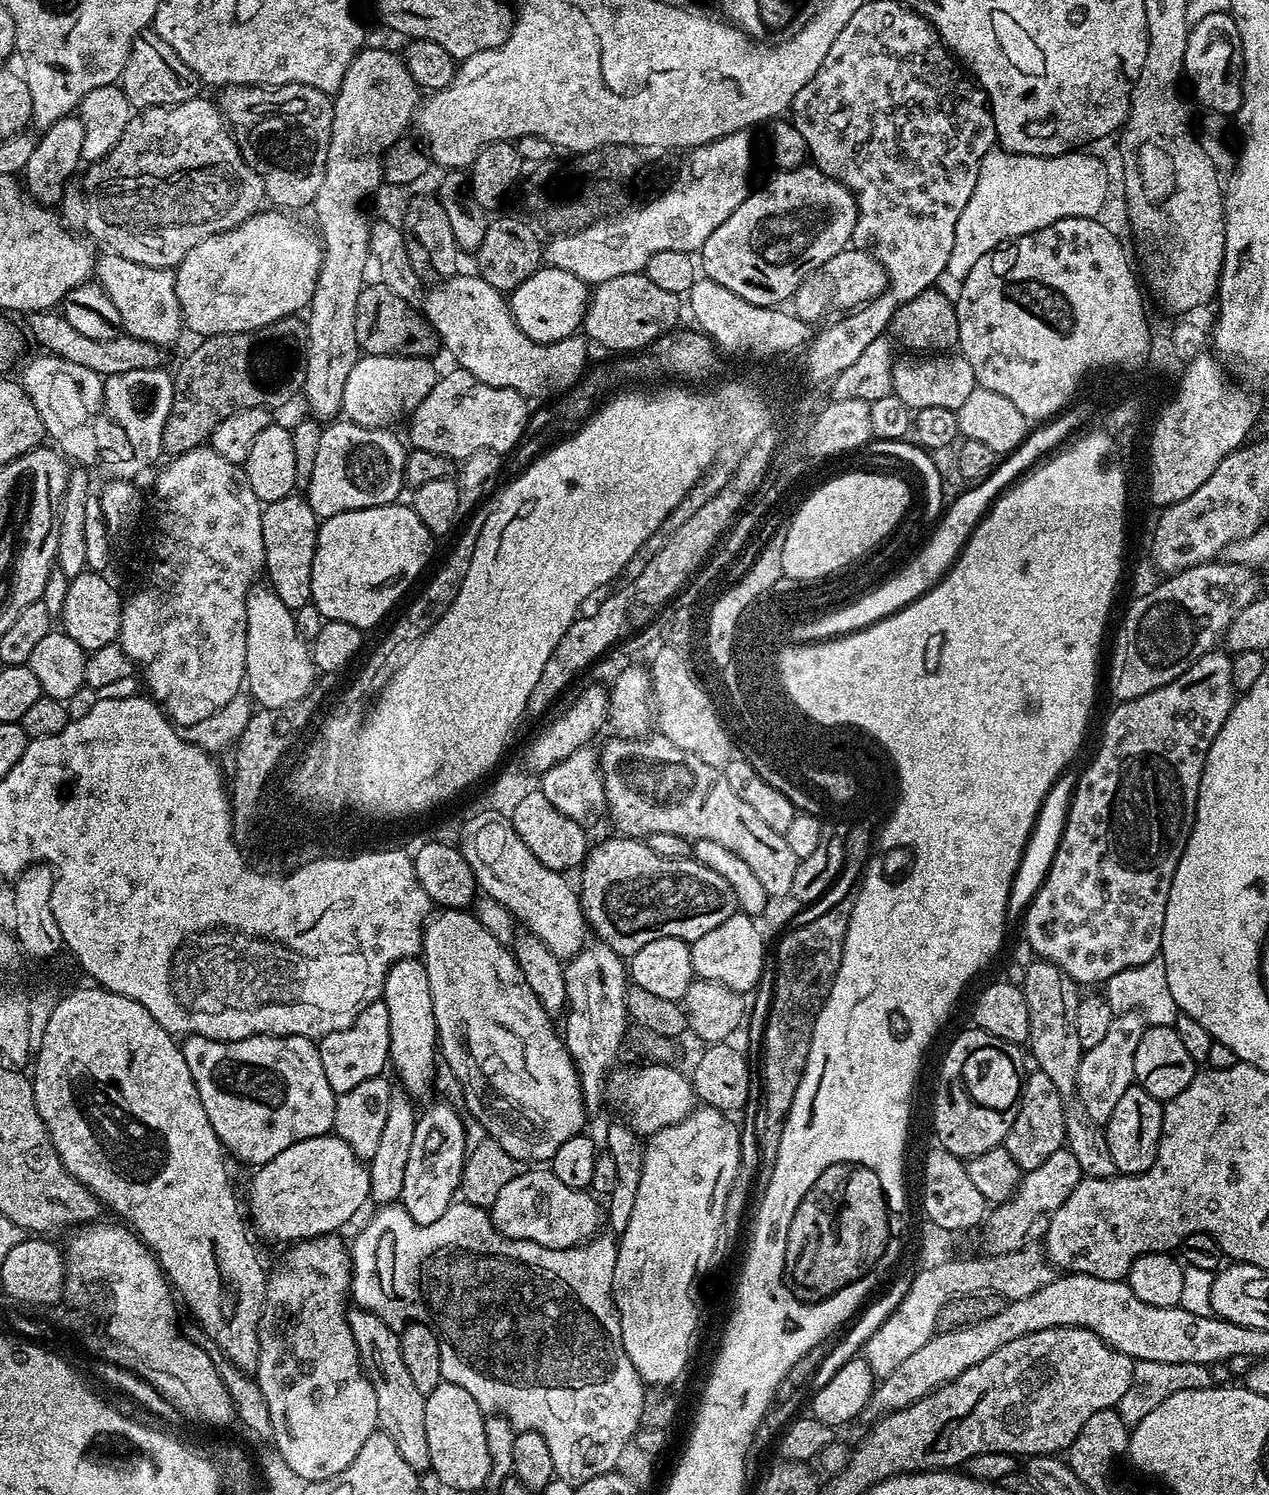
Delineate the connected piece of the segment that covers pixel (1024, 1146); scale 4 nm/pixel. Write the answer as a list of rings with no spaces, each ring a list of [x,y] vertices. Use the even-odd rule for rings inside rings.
[[[1033,1070],[1025,1075],[1020,1089],[1020,1103],[1016,1105],[1016,1117],[1006,1134],[1003,1148],[1014,1158],[1021,1173],[1038,1170],[1050,1154],[1054,1154],[1066,1144],[1066,1124],[1064,1126],[1065,1097],[1044,1072]]]

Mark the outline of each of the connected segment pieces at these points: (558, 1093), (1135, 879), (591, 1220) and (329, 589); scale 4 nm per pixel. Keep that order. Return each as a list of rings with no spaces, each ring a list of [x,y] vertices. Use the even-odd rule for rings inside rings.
[[[440,910],[429,915],[422,929],[422,959],[424,969],[430,982],[430,996],[434,1002],[434,1016],[438,1033],[439,1047],[452,1044],[452,1024],[460,1028],[460,1020],[468,1024],[468,1028],[484,1028],[484,1036],[480,1036],[480,1048],[484,1048],[484,1040],[500,1052],[504,1048],[504,1060],[508,1060],[508,1076],[512,1076],[512,1092],[516,1096],[532,1096],[536,1100],[536,1112],[544,1112],[552,1124],[556,1124],[556,1136],[564,1132],[564,1124],[568,1128],[585,1127],[584,1108],[586,1101],[581,1091],[580,1078],[561,1033],[556,1033],[552,1025],[553,1017],[540,1004],[534,990],[527,984],[523,971],[513,953],[502,945],[480,925],[480,921],[468,910]],[[532,1072],[540,1072],[540,1084],[532,1084],[528,1076]]]
[[[1213,650],[1206,653],[1201,660],[1196,660],[1190,670],[1186,670],[1174,682],[1162,686],[1158,690],[1150,690],[1150,694],[1142,694],[1137,700],[1125,700],[1117,703],[1116,709],[1108,716],[1104,724],[1104,737],[1100,740],[1100,749],[1096,757],[1088,764],[1088,769],[1079,773],[1068,805],[1065,818],[1064,832],[1057,844],[1056,853],[1053,856],[1052,865],[1045,874],[1045,880],[1023,913],[1024,936],[1028,944],[1037,952],[1035,954],[1041,961],[1048,961],[1077,985],[1098,984],[1103,985],[1127,968],[1142,967],[1143,964],[1160,956],[1160,943],[1162,942],[1162,930],[1166,918],[1166,902],[1170,898],[1170,886],[1176,873],[1178,862],[1184,853],[1184,847],[1188,845],[1188,839],[1192,833],[1192,823],[1196,817],[1196,799],[1200,789],[1202,770],[1206,762],[1206,754],[1226,718],[1230,714],[1234,703],[1234,689],[1232,686],[1232,661],[1233,657],[1224,650]]]
[[[550,1170],[544,1172],[521,1171],[506,1186],[502,1186],[498,1198],[494,1198],[490,1215],[496,1230],[509,1240],[529,1240],[543,1248],[575,1248],[581,1242],[587,1242],[597,1235],[600,1220],[602,1224],[602,1208],[596,1205],[597,1197],[588,1190],[577,1190],[566,1186],[562,1178],[558,1178]]]
[[[403,503],[384,504],[380,508],[355,508],[349,512],[339,512],[333,516],[327,517],[319,525],[316,533],[316,553],[314,554],[314,566],[312,567],[312,603],[316,605],[321,616],[325,620],[341,620],[350,622],[355,628],[367,630],[372,628],[400,599],[404,596],[404,591],[415,582],[420,576],[420,571],[424,568],[424,563],[428,560],[428,547],[434,543],[434,537],[431,532],[426,530],[426,526],[418,518],[418,514],[411,506],[405,506]]]

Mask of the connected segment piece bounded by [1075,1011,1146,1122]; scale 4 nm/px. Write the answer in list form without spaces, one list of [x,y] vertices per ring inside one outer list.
[[[1135,1011],[1117,1015],[1110,1030],[1106,1030],[1106,1038],[1102,1038],[1098,1046],[1083,1053],[1078,1066],[1075,1095],[1088,1100],[1089,1114],[1097,1116],[1100,1122],[1106,1122],[1110,1118],[1114,1106],[1118,1106],[1118,1098],[1122,1098],[1122,1094],[1133,1087],[1134,1050],[1138,1050],[1138,1038],[1142,1038],[1145,1027],[1145,1017]]]

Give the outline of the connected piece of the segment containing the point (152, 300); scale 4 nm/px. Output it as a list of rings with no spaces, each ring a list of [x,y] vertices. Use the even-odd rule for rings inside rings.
[[[104,250],[104,253],[97,255],[94,260],[94,276],[105,294],[114,302],[118,309],[122,328],[127,335],[136,336],[139,340],[150,340],[161,346],[172,344],[182,332],[182,317],[180,314],[180,303],[174,291],[174,280],[163,268],[151,268],[138,262],[132,262],[130,258],[124,258],[122,254],[111,250]]]

